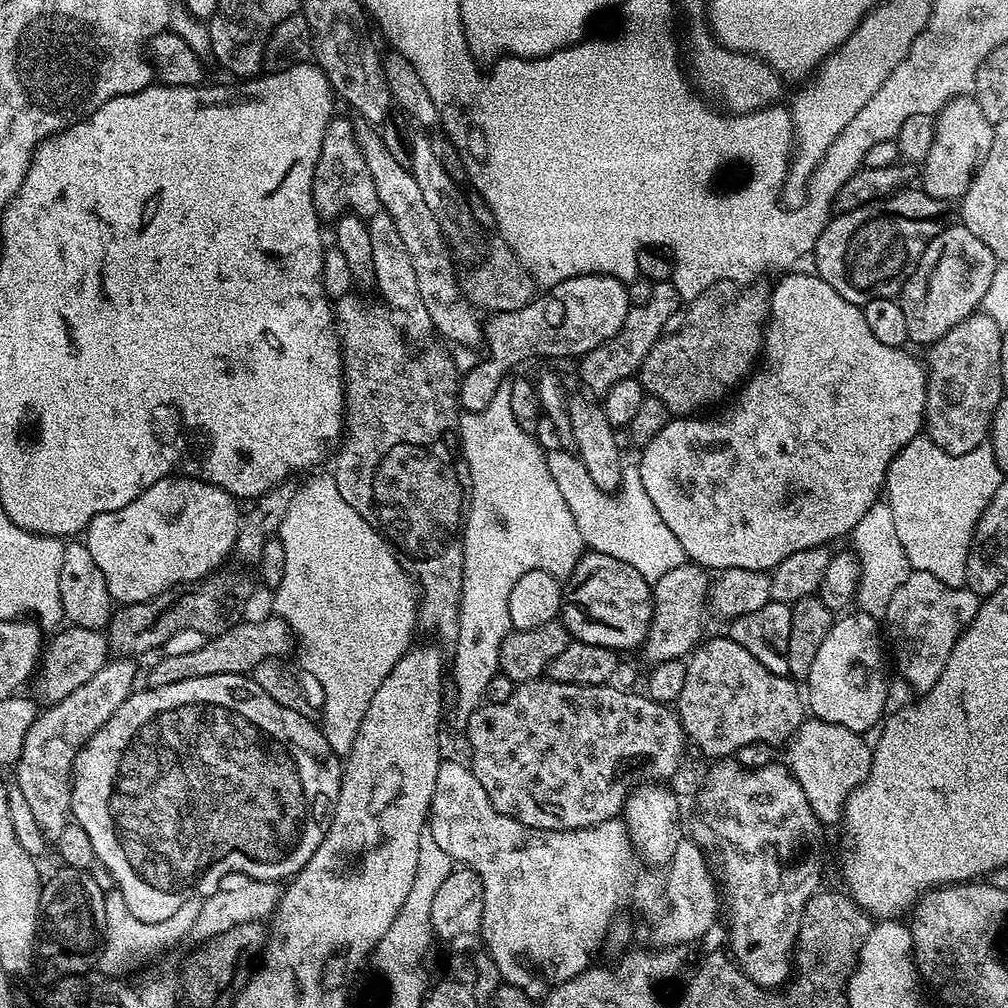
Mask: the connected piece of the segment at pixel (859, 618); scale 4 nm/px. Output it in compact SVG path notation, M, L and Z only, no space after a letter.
M859 610L853 612L839 617L822 642L806 681L806 700L813 717L864 734L883 719L889 679L877 617Z

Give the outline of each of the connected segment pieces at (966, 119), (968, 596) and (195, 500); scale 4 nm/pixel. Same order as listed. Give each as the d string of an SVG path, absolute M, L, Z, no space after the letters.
M972 94L956 96L940 109L935 117L936 129L930 154L922 162L924 168L923 192L930 198L956 202L970 186L972 173L978 161L990 150L994 142L994 125L986 120L979 102Z
M909 571L906 582L902 582L894 598L890 600L886 613L886 621L888 620L886 636L888 640L892 639L892 652L896 655L896 668L900 671L897 672L899 679L907 681L917 693L923 694L930 691L938 682L954 646L960 641L960 635L968 629L969 622L978 614L981 603L981 597L971 592L966 586L963 588L946 586L946 582L938 582L934 574Z
M173 474L167 480L154 482L134 502L122 506L122 510L98 514L88 523L86 545L105 576L111 599L120 606L133 604L211 577L219 569L216 567L233 555L240 536L242 508L236 504L239 504L237 497L217 484Z

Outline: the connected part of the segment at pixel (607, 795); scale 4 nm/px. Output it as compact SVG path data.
M547 678L528 680L522 685L513 687L512 696L506 698L506 702L501 704L481 703L476 711L467 717L468 744L472 747L472 760L470 759L472 773L478 778L478 782L482 782L482 790L486 790L490 802L499 812L522 822L529 829L541 828L555 832L573 832L579 828L589 828L607 820L617 819L623 813L629 796L637 788L649 782L667 781L667 776L672 776L679 770L680 759L684 756L684 744L686 745L684 728L680 724L679 715L669 705L654 702L647 694L640 693L639 696L636 692L623 692L622 689L616 687L612 684L574 686Z

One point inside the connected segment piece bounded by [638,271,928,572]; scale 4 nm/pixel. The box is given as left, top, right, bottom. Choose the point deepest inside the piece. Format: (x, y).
(795, 463)

